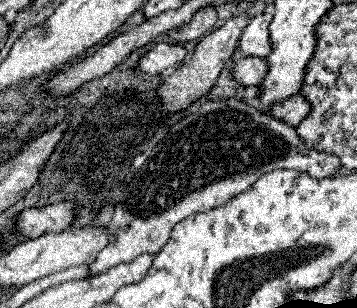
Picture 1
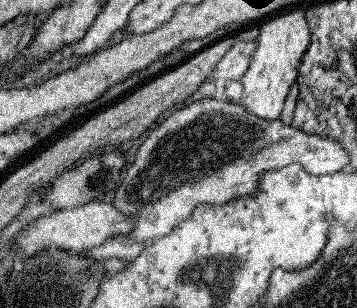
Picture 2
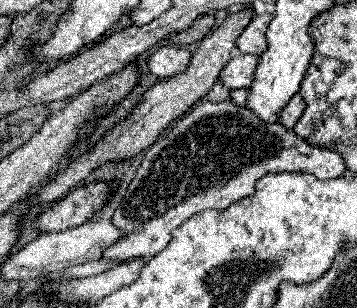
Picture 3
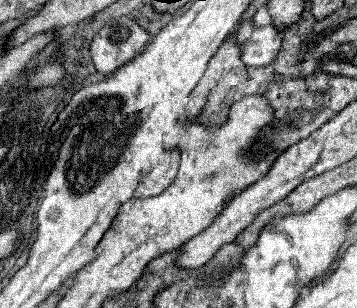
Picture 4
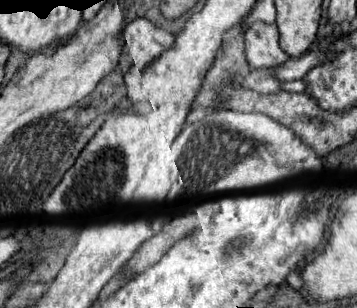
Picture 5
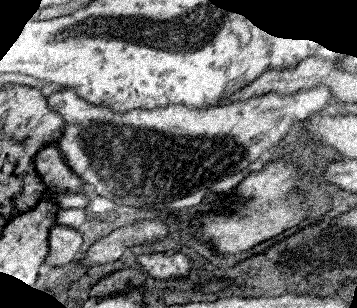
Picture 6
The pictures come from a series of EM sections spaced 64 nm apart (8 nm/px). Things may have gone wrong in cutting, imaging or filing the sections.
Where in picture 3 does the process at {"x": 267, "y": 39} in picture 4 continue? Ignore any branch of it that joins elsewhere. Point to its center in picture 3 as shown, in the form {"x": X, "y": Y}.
{"x": 253, "y": 42}

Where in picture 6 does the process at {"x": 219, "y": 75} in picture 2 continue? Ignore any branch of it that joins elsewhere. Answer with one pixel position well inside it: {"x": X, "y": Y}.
{"x": 73, "y": 217}

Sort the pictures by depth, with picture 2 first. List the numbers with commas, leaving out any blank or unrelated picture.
2, 3, 1, 6, 5, 4

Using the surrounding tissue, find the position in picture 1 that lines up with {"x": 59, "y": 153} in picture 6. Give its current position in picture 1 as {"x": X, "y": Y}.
{"x": 296, "y": 120}

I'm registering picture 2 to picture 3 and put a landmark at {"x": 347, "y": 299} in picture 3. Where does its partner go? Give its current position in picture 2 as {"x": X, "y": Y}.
{"x": 342, "y": 295}

